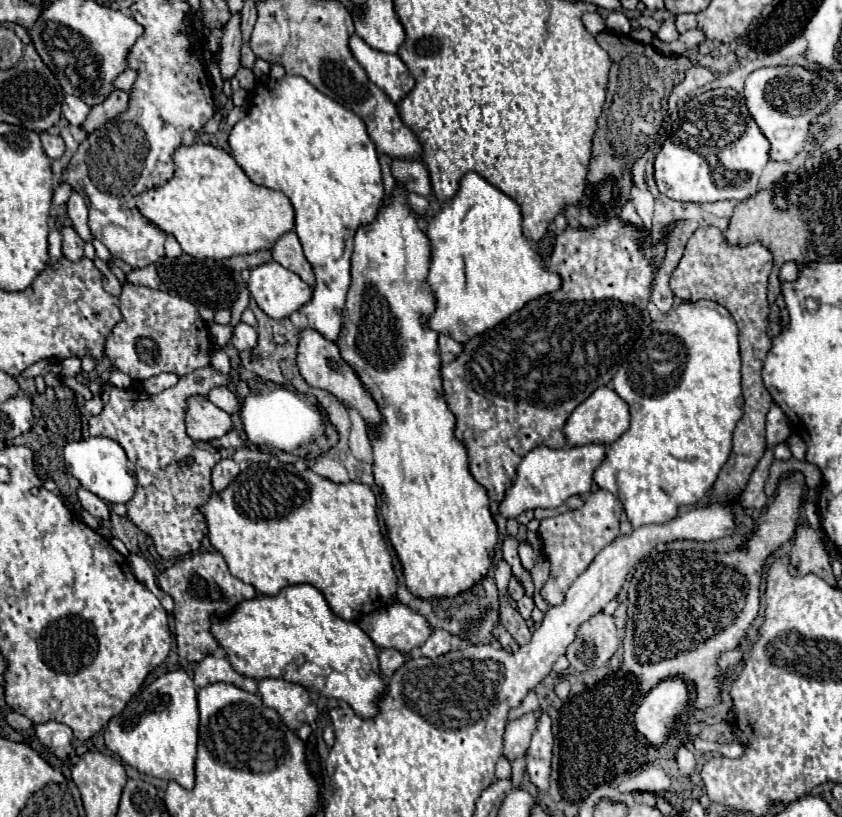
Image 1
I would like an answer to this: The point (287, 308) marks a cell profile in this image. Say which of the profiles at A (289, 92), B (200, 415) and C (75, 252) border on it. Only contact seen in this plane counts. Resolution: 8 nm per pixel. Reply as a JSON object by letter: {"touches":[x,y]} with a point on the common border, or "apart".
{"A":{"touches":[308,301]},"B":"apart","C":"apart"}

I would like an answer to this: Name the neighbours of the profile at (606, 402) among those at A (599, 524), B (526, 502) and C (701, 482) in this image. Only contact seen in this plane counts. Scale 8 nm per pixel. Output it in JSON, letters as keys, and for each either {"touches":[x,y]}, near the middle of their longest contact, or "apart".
{"A":"apart","B":{"touches":[587,443]},"C":{"touches":[628,410]}}

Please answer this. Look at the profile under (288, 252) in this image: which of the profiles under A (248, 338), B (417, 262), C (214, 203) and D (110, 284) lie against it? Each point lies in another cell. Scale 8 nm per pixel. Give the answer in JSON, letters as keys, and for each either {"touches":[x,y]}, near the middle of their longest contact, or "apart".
{"A":"apart","B":"apart","C":{"touches":[279,238]},"D":"apart"}

